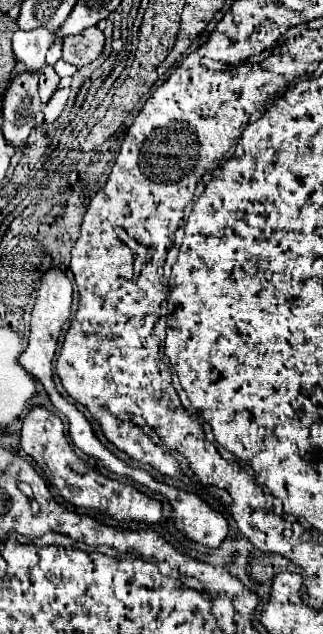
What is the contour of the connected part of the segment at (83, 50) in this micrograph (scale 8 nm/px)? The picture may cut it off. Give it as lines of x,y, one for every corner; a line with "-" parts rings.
92,26
84,30
80,36
66,36
64,38
64,54
62,58
78,68
84,64
94,62
104,48
104,34

